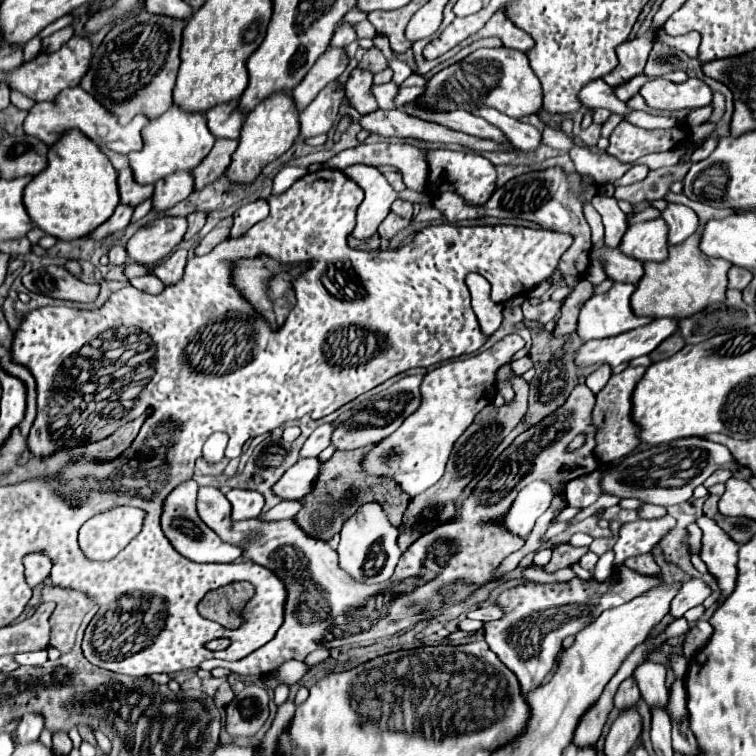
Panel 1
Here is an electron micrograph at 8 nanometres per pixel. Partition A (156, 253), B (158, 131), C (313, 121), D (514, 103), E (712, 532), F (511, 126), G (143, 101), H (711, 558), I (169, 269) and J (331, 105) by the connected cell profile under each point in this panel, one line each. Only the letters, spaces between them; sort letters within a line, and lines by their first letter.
A
B
C J
D
E H
F
G
I

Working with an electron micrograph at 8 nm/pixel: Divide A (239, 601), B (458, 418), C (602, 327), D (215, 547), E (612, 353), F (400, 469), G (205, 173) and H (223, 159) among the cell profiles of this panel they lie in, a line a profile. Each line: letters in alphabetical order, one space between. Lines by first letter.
A
B F
C
D
E
G H

